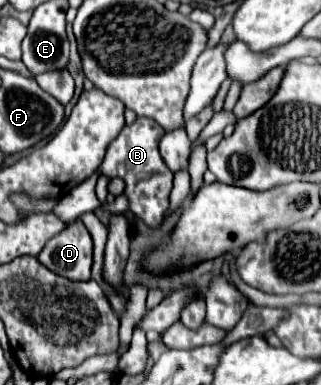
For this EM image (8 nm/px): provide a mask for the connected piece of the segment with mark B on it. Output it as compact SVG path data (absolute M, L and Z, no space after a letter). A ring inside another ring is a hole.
M136 117L132 125L124 125L118 137L108 145L106 157L98 169L108 177L120 177L126 181L124 195L130 199L130 211L146 221L150 227L158 227L166 209L168 195L172 191L172 171L166 167L164 159L158 153L158 139L162 137L162 127L154 123L154 119Z

